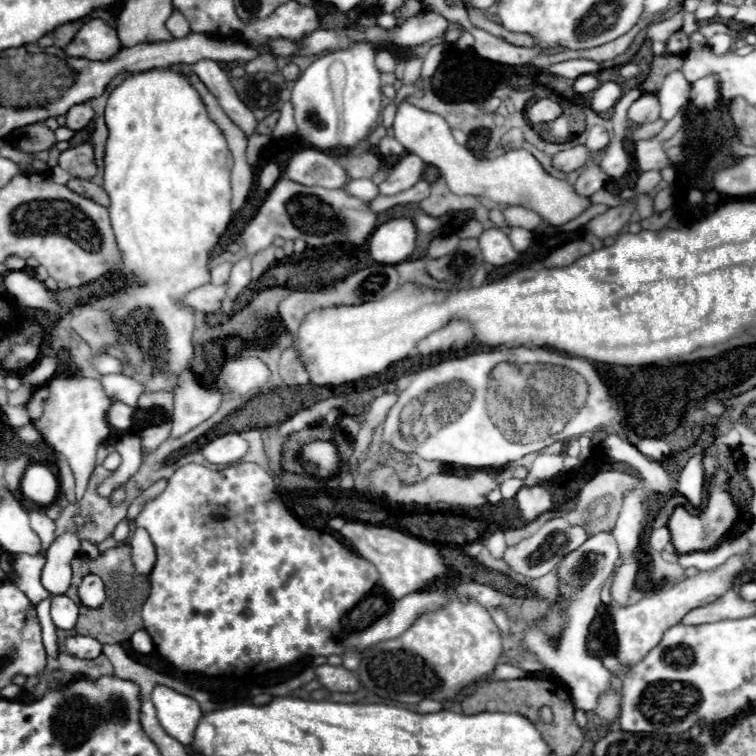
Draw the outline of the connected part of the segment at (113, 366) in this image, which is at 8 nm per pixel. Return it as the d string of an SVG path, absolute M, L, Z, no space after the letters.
M96 355L94 357L94 367L102 373L102 375L108 375L108 373L122 373L124 371L124 363L112 355Z

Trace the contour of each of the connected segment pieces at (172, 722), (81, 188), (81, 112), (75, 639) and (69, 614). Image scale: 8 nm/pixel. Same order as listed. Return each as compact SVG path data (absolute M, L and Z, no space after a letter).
M158 685L152 691L152 703L156 707L158 719L166 733L180 743L192 743L194 731L202 717L200 705L182 693Z
M70 179L66 185L68 185L74 193L78 193L78 195L82 195L82 197L88 197L88 199L92 199L92 201L96 201L96 203L104 205L104 207L108 207L108 205L110 205L108 193L106 193L100 185L92 183L92 181L84 181L84 179Z
M74 105L68 113L66 113L66 127L78 131L78 129L84 129L90 119L92 119L94 111L90 105Z
M72 635L66 639L66 649L70 651L70 655L80 659L96 659L102 653L102 643L94 637Z
M58 595L52 597L52 621L56 627L60 629L74 629L76 621L78 621L78 605L66 597L66 595Z

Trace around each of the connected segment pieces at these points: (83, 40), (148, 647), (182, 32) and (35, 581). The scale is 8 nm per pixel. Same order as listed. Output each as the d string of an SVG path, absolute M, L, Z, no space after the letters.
M88 19L64 51L72 57L110 59L120 49L122 45L116 35L116 29L106 25L102 19Z
M136 631L136 633L132 635L130 643L132 643L132 647L134 647L138 653L144 653L144 655L148 655L148 653L154 651L154 643L150 641L150 637L148 637L144 631Z
M172 13L170 19L166 21L166 29L170 31L172 37L186 37L190 33L188 29L188 21L184 21L184 15L182 13Z
M16 555L14 557L14 581L16 585L28 595L28 599L36 605L44 597L48 597L48 591L40 583L40 573L46 563L44 555Z

